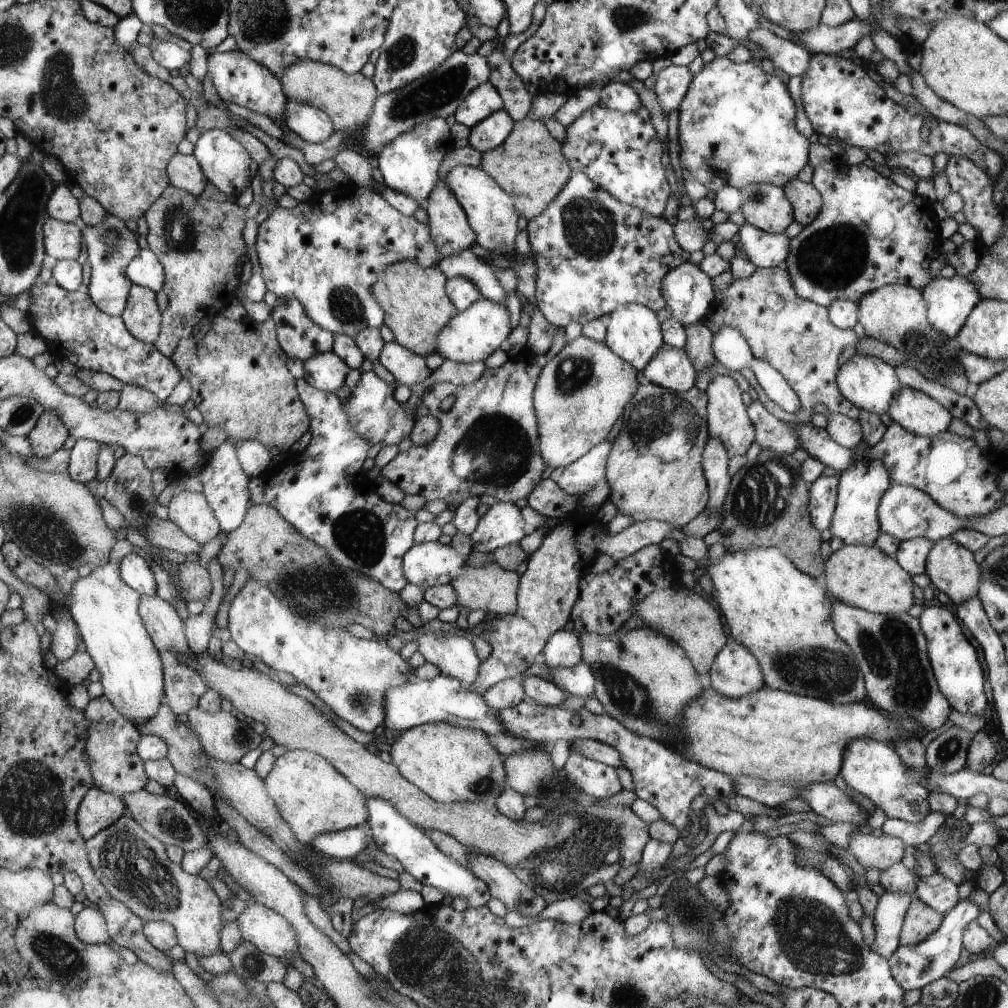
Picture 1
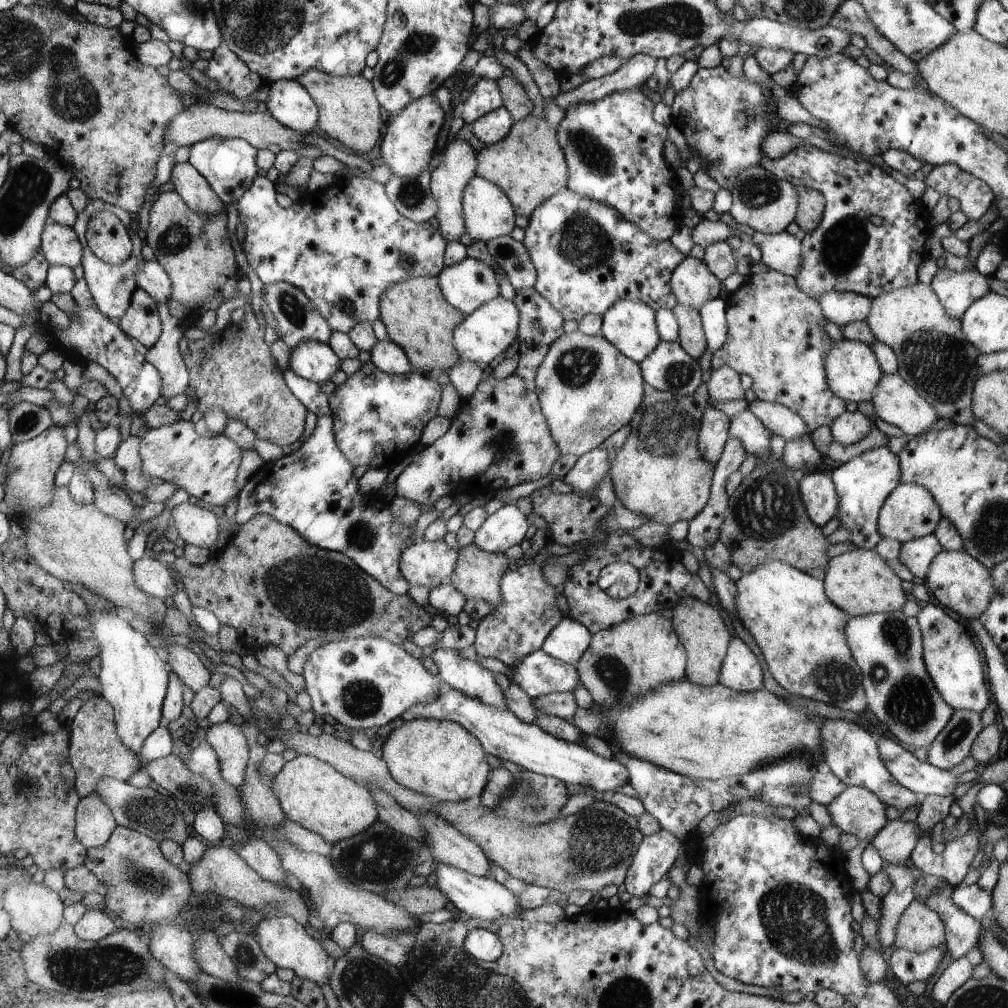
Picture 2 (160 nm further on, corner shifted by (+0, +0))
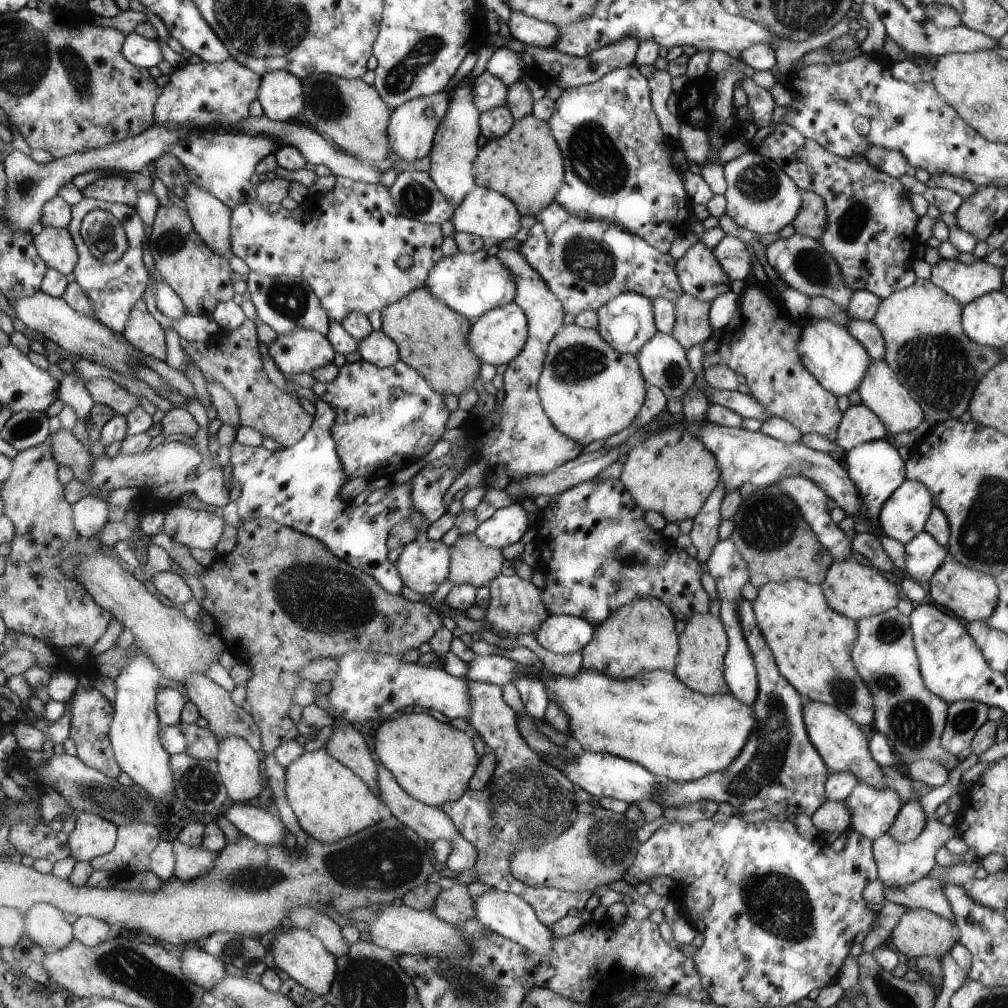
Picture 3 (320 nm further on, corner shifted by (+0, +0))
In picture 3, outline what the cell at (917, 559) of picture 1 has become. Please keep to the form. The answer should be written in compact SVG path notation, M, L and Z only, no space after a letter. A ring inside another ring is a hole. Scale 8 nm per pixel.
M919 532L905 544L906 567L903 574L926 586L940 565L950 558L948 549L930 533Z

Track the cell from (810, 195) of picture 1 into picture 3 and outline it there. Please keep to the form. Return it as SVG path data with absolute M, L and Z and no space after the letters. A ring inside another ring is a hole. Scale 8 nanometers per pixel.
M802 191L802 206L792 221L796 233L816 239L824 234L827 212L824 199L812 191Z

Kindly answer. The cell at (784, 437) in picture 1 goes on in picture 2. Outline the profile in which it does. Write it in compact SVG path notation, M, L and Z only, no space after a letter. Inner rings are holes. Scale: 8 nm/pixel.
M748 409L730 417L729 438L741 440L748 454L756 456L770 453L771 434Z

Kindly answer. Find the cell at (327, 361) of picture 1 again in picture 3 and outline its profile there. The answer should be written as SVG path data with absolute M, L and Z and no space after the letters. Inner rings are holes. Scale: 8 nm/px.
M296 329L288 334L279 334L268 350L283 374L310 374L314 369L331 364L336 356L327 335L310 329Z

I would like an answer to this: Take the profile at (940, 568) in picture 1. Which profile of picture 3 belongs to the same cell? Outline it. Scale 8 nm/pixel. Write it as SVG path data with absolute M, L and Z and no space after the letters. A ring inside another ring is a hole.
M952 558L940 565L930 582L926 583L926 588L936 606L942 606L944 610L956 614L957 618L967 620L968 623L986 622L994 614L999 601L999 588L994 576L968 568Z

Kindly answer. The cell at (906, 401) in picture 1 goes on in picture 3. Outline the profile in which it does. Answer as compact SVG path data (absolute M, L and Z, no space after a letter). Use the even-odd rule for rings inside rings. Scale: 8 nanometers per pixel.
M872 361L865 370L864 378L861 378L860 384L857 386L856 392L861 398L862 404L866 405L876 416L882 421L884 428L892 435L910 432L920 426L925 420L924 413L918 402L916 402L911 394L902 386L897 379L897 375L893 373L890 365L884 361Z

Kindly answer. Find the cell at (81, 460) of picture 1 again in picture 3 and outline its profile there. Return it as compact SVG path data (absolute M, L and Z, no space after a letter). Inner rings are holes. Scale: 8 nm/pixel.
M88 495L80 499L75 506L75 525L82 537L94 537L108 524L110 508L106 501Z

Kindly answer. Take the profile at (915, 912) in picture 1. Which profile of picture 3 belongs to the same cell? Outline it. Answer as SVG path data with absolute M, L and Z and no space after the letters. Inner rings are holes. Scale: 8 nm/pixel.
M909 909L892 929L892 944L910 958L941 958L958 943L959 930L946 917L926 909Z

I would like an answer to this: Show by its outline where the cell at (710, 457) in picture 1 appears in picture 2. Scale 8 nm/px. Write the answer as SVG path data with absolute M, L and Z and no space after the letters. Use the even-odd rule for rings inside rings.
M708 405L701 418L698 445L704 458L711 463L718 463L729 439L730 417L719 409Z

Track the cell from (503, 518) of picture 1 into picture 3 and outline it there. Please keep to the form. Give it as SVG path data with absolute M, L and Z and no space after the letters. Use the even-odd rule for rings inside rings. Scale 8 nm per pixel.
M520 502L500 507L484 522L479 523L474 534L489 547L504 549L518 542L528 530L528 518Z

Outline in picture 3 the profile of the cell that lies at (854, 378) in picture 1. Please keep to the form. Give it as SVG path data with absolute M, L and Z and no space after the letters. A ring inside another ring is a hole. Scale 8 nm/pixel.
M814 319L805 325L800 322L800 340L797 342L797 353L809 373L834 396L848 396L857 389L865 370L872 362L864 346L860 344L845 326L828 319Z

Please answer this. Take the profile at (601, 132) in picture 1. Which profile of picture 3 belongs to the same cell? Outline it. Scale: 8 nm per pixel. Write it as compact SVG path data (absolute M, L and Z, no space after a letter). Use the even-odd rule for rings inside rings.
M634 64L624 68L614 69L596 82L564 90L561 96L555 101L554 112L547 123L548 126L551 127L552 136L560 147L562 158L566 161L566 180L563 181L559 192L556 193L554 202L578 218L588 218L592 221L604 221L615 224L632 234L639 235L641 239L644 239L644 242L649 243L661 253L669 252L670 246L672 246L672 240L674 240L676 236L684 234L684 232L689 229L689 226L684 226L684 220L686 220L686 216L688 216L689 194L684 188L682 174L678 172L672 160L672 142L670 142L668 136L664 134L657 114L654 112L651 103L649 80L640 73L640 70L637 69Z

